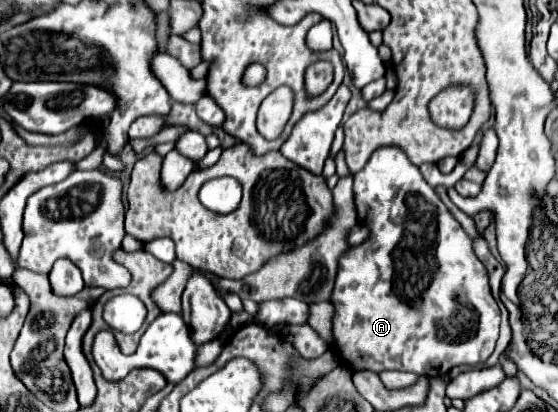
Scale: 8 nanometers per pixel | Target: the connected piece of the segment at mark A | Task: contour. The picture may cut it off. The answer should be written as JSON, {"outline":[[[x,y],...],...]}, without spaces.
{"outline":[[[389,146],[379,148],[369,158],[367,166],[353,176],[353,192],[355,192],[355,206],[357,206],[357,222],[363,224],[369,230],[369,236],[363,244],[351,246],[349,252],[343,252],[341,254],[343,258],[339,258],[339,270],[337,270],[335,286],[333,286],[333,292],[331,292],[331,304],[335,308],[335,314],[333,314],[333,320],[331,320],[333,322],[333,342],[335,344],[329,346],[329,350],[335,352],[339,362],[343,362],[343,366],[347,366],[351,372],[359,372],[359,370],[371,370],[371,372],[401,370],[401,372],[425,374],[425,376],[433,378],[433,376],[445,376],[453,366],[459,366],[459,364],[469,364],[469,366],[483,364],[491,356],[491,352],[495,348],[495,342],[497,342],[497,336],[499,336],[499,306],[491,296],[487,270],[473,252],[473,240],[465,234],[461,224],[451,216],[451,212],[441,202],[437,192],[423,180],[419,168],[409,162],[405,152],[401,152],[397,148],[389,148]]]}

